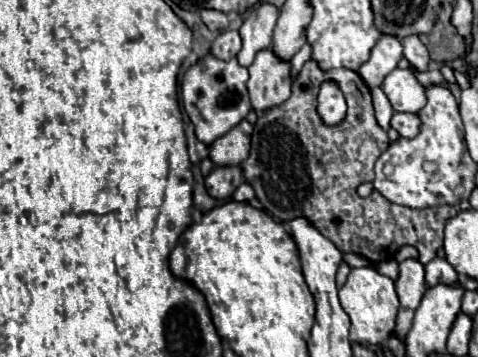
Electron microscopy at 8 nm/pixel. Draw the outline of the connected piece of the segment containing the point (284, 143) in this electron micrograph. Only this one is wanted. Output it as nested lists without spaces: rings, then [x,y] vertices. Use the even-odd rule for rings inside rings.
[[[308,60],[302,72],[298,74],[298,78],[292,82],[292,96],[280,106],[274,106],[258,116],[258,122],[252,132],[250,156],[240,166],[244,172],[244,180],[254,188],[256,198],[264,206],[266,214],[270,214],[274,220],[292,220],[292,218],[302,216],[312,226],[316,226],[320,234],[324,234],[330,242],[334,242],[342,254],[352,252],[370,262],[392,260],[394,254],[402,246],[410,244],[418,248],[420,262],[428,264],[436,256],[438,248],[442,248],[446,220],[456,216],[458,210],[454,206],[434,206],[434,208],[414,210],[408,206],[398,206],[398,204],[388,202],[386,198],[382,198],[382,194],[378,194],[378,190],[374,190],[368,198],[358,196],[356,188],[364,182],[374,180],[374,162],[378,160],[382,150],[386,150],[388,144],[390,140],[388,140],[386,130],[380,128],[374,118],[372,96],[370,96],[370,88],[366,86],[366,82],[354,70],[338,68],[338,70],[322,72],[316,66],[316,62]],[[324,80],[336,80],[340,84],[340,90],[346,96],[348,114],[344,122],[338,126],[322,124],[316,112],[316,96]]]

